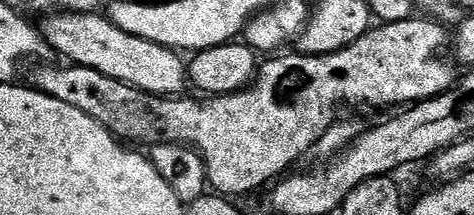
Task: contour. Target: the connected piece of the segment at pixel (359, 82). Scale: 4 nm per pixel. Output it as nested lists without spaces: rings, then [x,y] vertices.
[[[411,18],[391,24],[379,23],[344,50],[336,50],[332,54],[275,55],[270,58],[275,60],[270,60],[267,64],[265,61],[259,67],[247,88],[241,88],[227,96],[212,96],[202,99],[203,101],[189,100],[189,95],[186,94],[153,96],[150,92],[133,88],[124,82],[116,82],[108,78],[108,74],[100,74],[100,70],[92,70],[79,64],[70,64],[65,66],[66,68],[31,67],[34,69],[30,72],[28,84],[29,87],[37,88],[38,91],[60,102],[68,102],[68,106],[76,106],[76,110],[84,110],[84,114],[91,116],[95,122],[107,128],[115,138],[123,142],[129,142],[134,146],[180,144],[194,149],[206,163],[209,187],[219,196],[238,198],[234,196],[246,196],[257,188],[265,189],[271,182],[289,173],[290,166],[312,148],[315,141],[330,127],[335,119],[334,108],[340,107],[341,104],[355,104],[358,108],[390,108],[393,104],[413,106],[422,100],[436,98],[449,88],[453,88],[456,83],[455,65],[450,65],[442,57],[442,51],[445,48],[447,51],[448,48],[445,26],[437,24],[434,20],[418,19]]]

